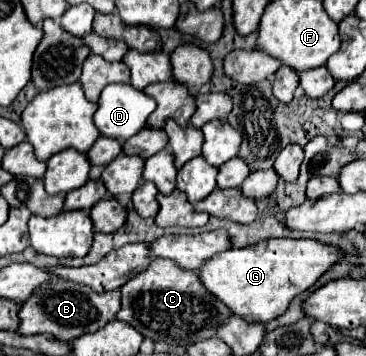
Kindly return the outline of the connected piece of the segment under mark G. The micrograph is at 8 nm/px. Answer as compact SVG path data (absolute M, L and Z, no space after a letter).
M271 238L247 248L225 250L201 266L205 288L247 322L269 322L287 312L291 300L309 290L329 268L345 258L339 246L311 238Z

